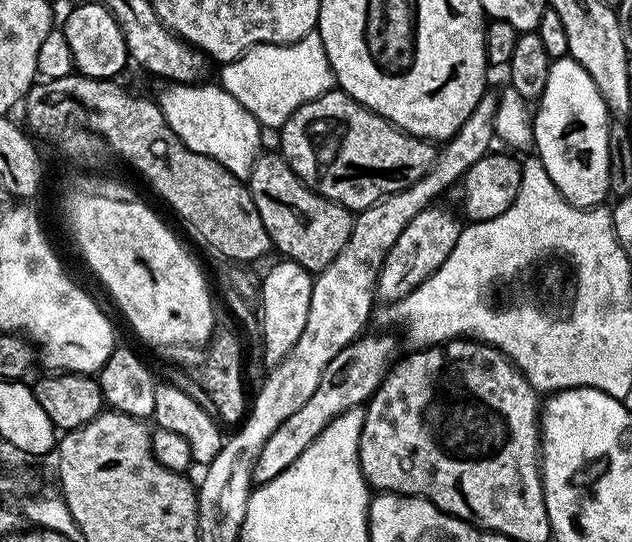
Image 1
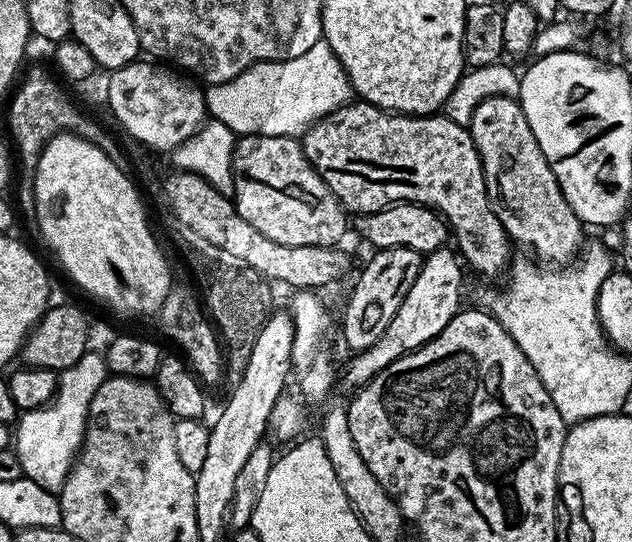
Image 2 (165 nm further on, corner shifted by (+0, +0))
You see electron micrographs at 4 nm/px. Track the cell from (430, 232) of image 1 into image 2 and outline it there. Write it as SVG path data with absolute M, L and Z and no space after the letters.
M381 248L371 254L344 304L344 344L353 353L366 350L382 338L424 265L424 256L412 248Z

